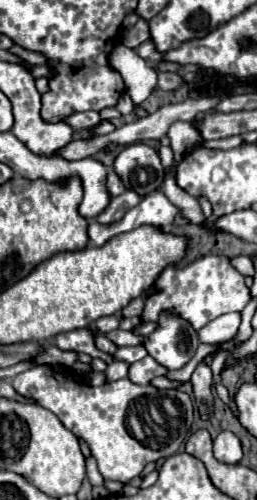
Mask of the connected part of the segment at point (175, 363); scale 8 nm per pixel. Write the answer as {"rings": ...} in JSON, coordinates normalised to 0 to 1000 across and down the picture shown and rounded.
{"rings":[[[626,624],[611,656],[556,680],[572,704],[642,736],[712,736],[774,692],[751,652],[673,624]]]}

